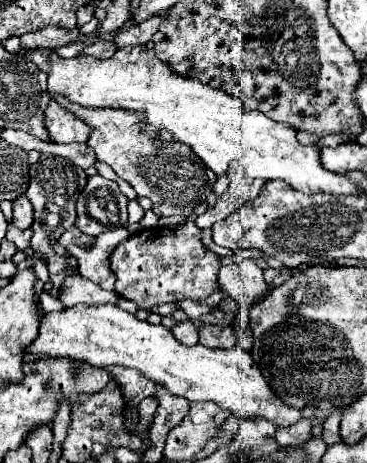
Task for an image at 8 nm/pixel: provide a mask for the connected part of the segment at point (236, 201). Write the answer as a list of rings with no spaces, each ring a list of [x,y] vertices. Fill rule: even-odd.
[[[229,171],[227,177],[229,177],[227,191],[221,197],[217,197],[215,205],[209,207],[209,211],[205,215],[199,215],[195,219],[195,225],[199,229],[211,227],[215,221],[225,219],[235,209],[239,209],[243,203],[255,199],[255,195],[259,195],[259,191],[261,191],[261,185],[251,185],[251,179],[239,179],[239,177],[235,177],[235,171]]]

